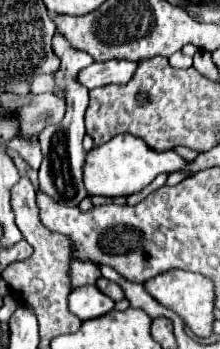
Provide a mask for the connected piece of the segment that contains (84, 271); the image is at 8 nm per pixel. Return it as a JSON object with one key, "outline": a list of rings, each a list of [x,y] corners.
{"outline":[[[74,260],[70,266],[70,272],[72,272],[74,288],[96,284],[96,280],[100,278],[100,268],[94,266],[92,262],[84,262],[84,260]]]}

